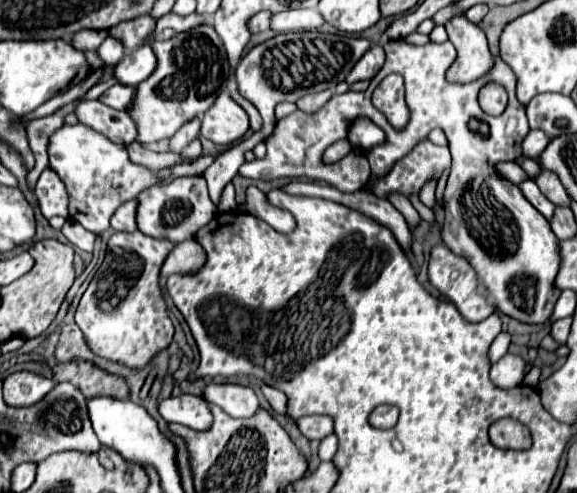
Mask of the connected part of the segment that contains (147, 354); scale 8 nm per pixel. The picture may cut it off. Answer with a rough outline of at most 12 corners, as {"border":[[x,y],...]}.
{"border":[[114,233],[76,309],[94,355],[144,369],[172,343],[176,243]]}

